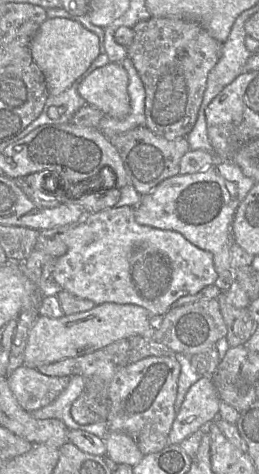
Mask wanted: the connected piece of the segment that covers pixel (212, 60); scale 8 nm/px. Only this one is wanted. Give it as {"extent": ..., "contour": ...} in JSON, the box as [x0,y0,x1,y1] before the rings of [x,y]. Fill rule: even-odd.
{"extent":[127,17,223,140],"contour":[[[153,17],[138,22],[134,39],[127,47],[127,56],[133,62],[145,89],[145,126],[167,140],[186,137],[193,129],[206,89],[208,74],[222,54],[223,43],[212,37],[195,21],[179,17]]]}

